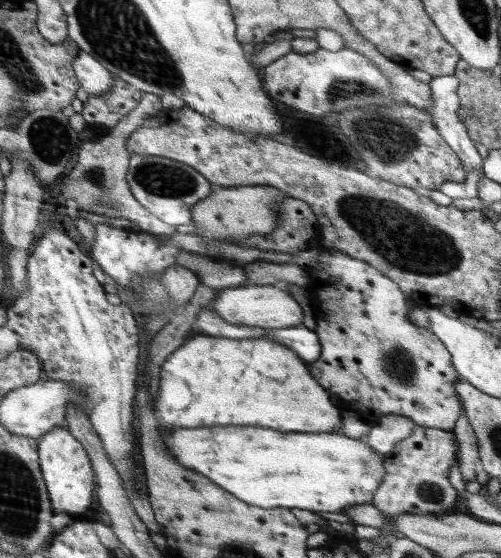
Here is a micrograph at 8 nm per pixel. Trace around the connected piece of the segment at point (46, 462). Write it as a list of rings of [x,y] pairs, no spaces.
[[[68,425],[56,428],[42,435],[38,447],[40,467],[43,468],[43,479],[47,480],[51,492],[51,503],[56,513],[84,513],[90,507],[94,493],[93,464],[86,448],[71,434]]]

